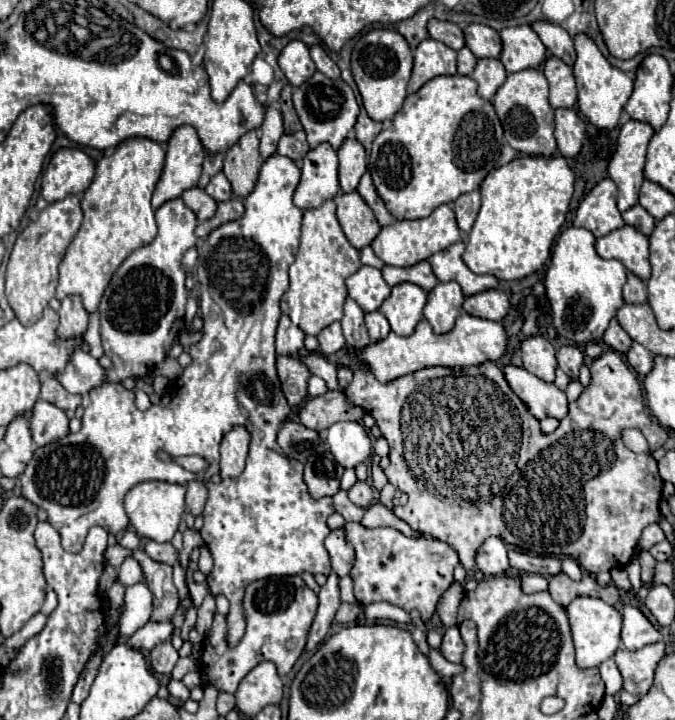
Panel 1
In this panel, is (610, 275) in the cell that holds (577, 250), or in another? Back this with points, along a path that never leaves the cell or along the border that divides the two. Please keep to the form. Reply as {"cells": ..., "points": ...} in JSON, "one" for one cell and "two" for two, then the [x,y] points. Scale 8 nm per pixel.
{"cells":"one","points":[[590,270]]}

